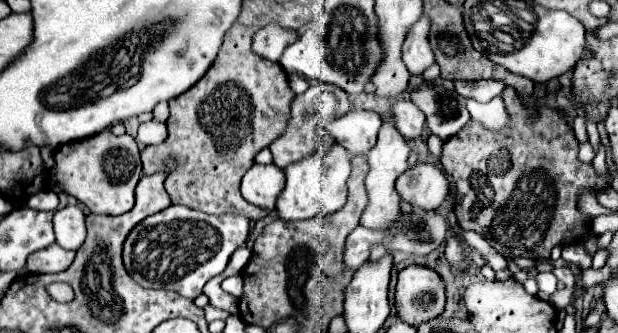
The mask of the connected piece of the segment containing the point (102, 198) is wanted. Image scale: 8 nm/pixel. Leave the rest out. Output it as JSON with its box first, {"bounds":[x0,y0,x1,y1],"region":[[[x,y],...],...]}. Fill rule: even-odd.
{"bounds":[53,130,141,216],"region":[[[103,130],[91,138],[63,144],[53,152],[53,172],[65,192],[83,202],[93,214],[111,214],[119,216],[133,208],[135,204],[135,186],[141,178],[141,160],[139,148],[133,136],[123,134],[115,136],[109,130]]]}

